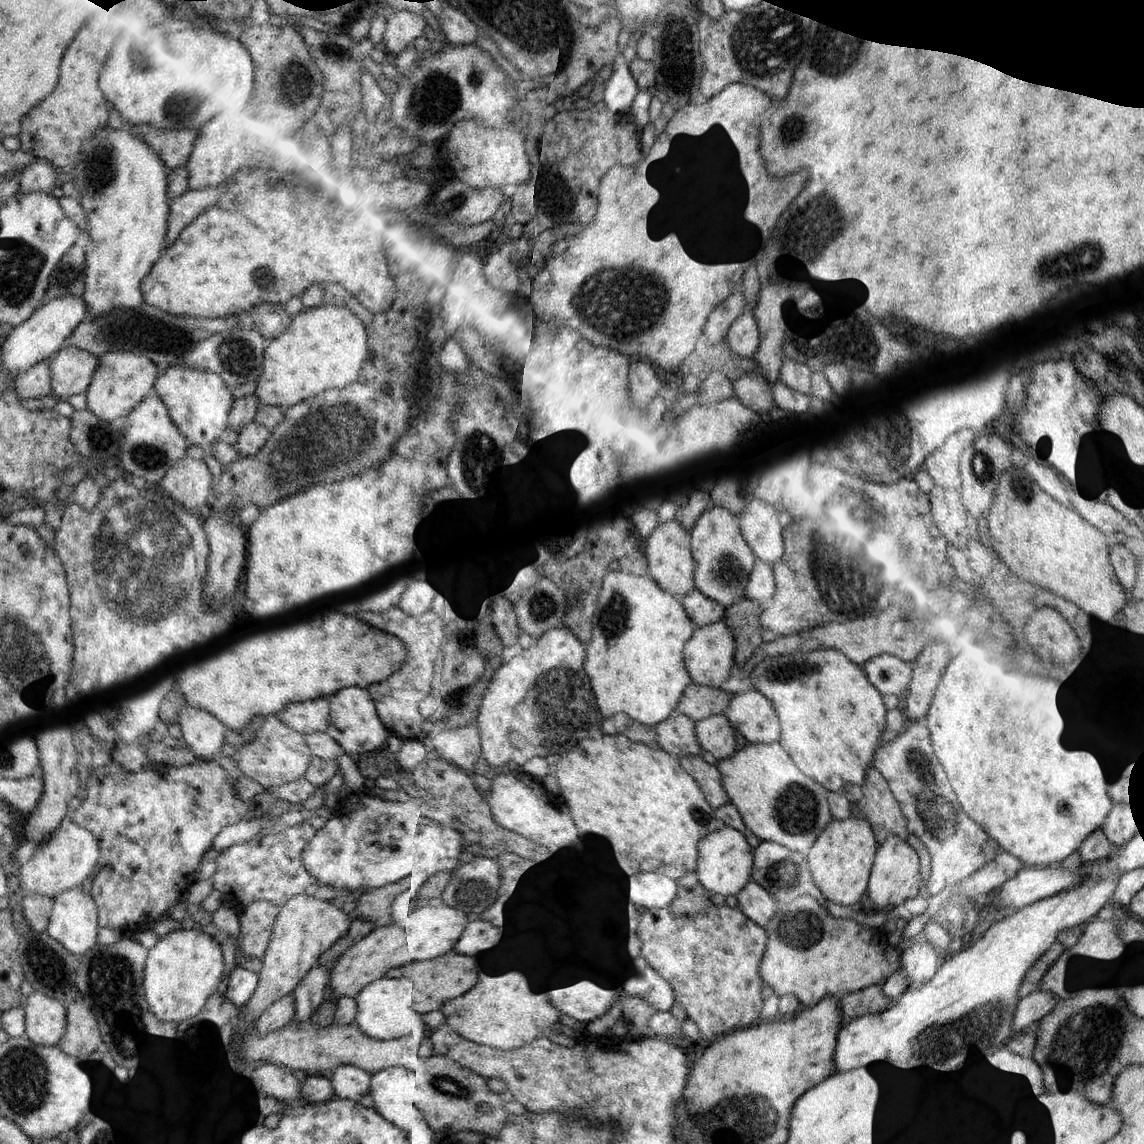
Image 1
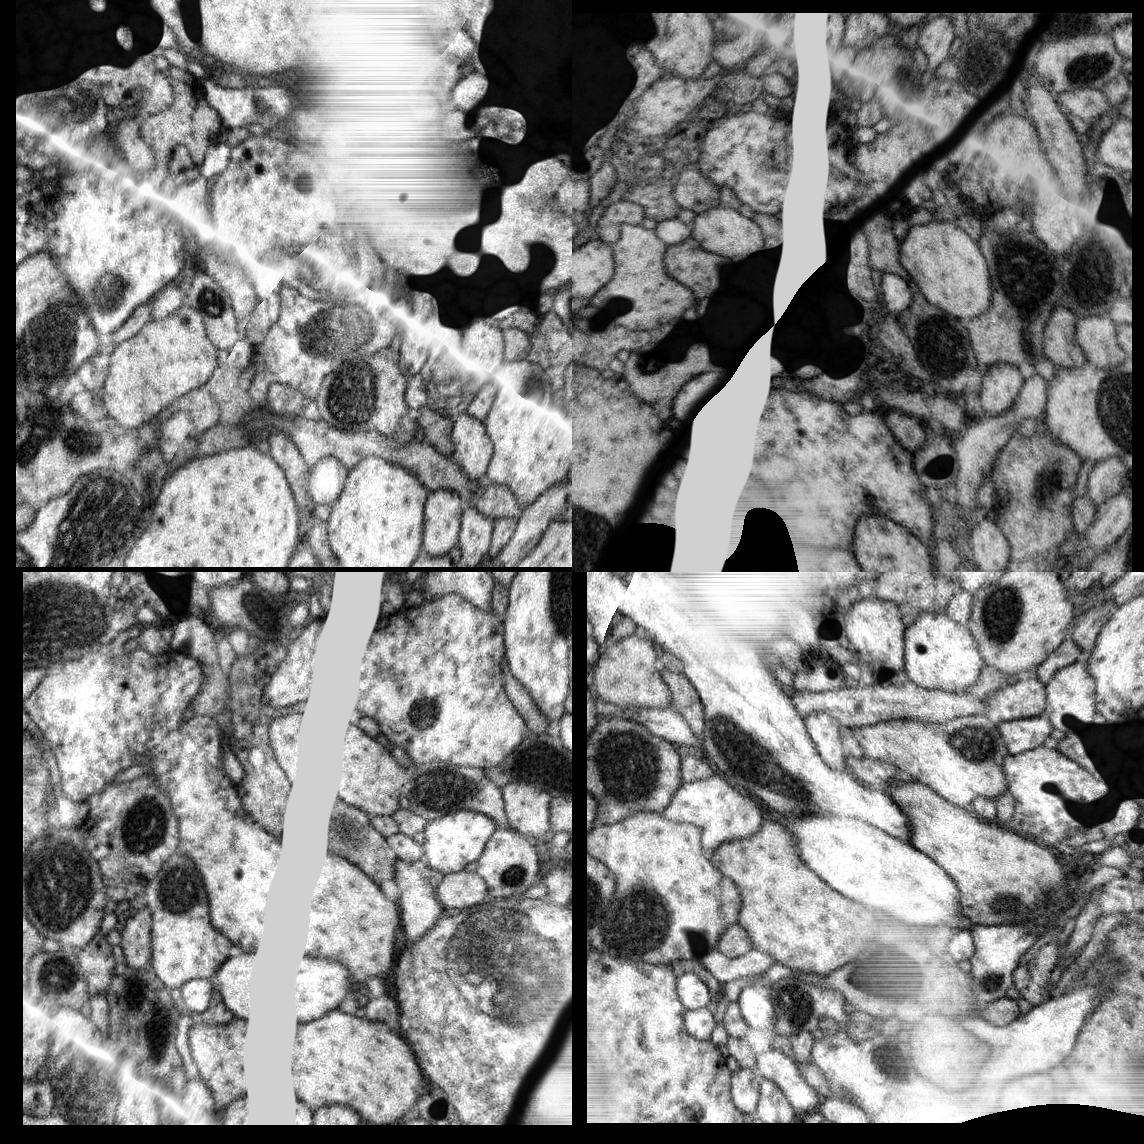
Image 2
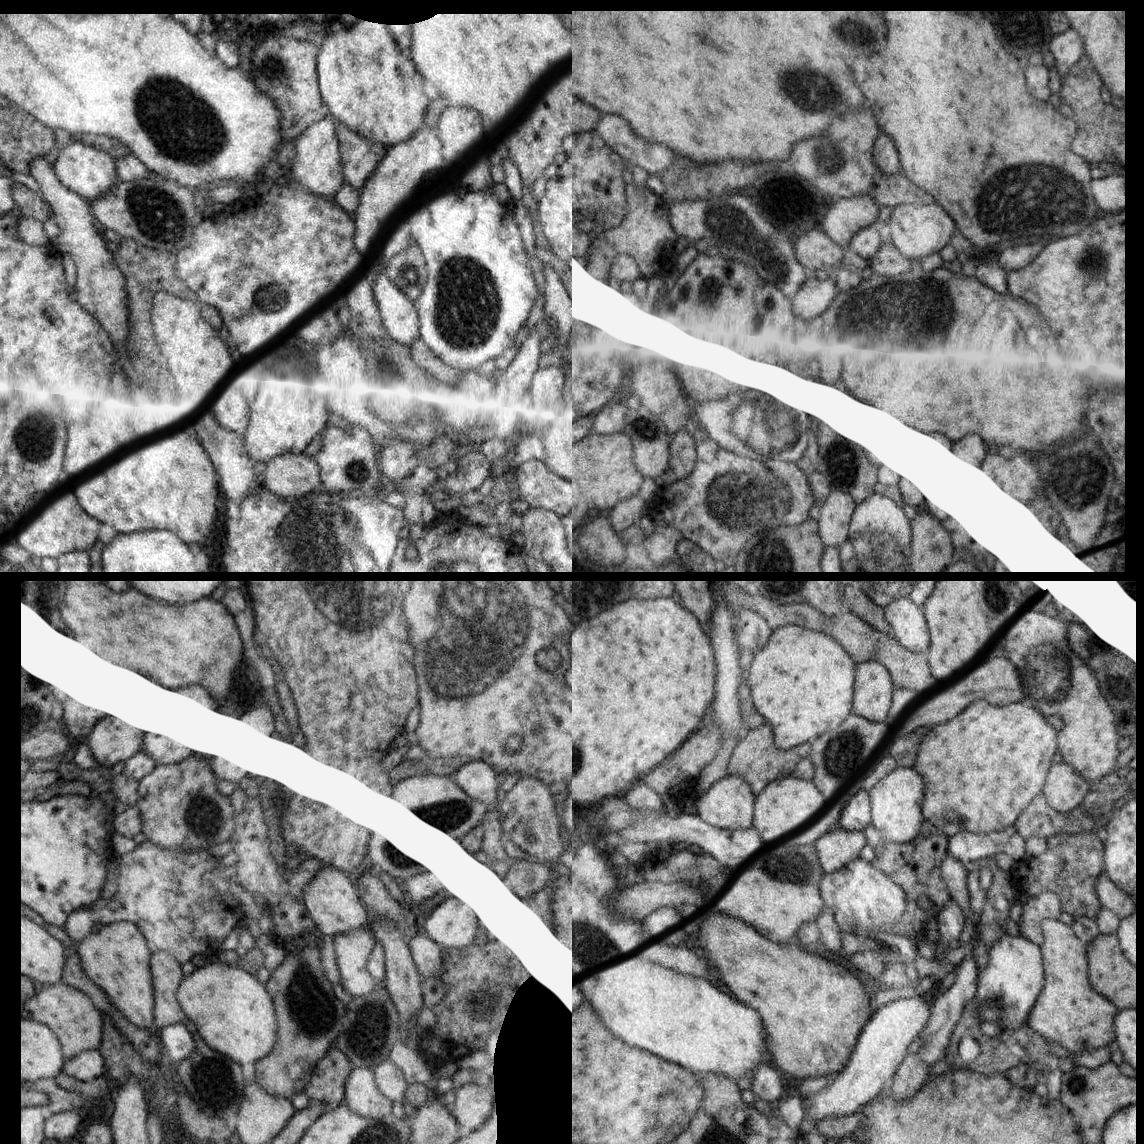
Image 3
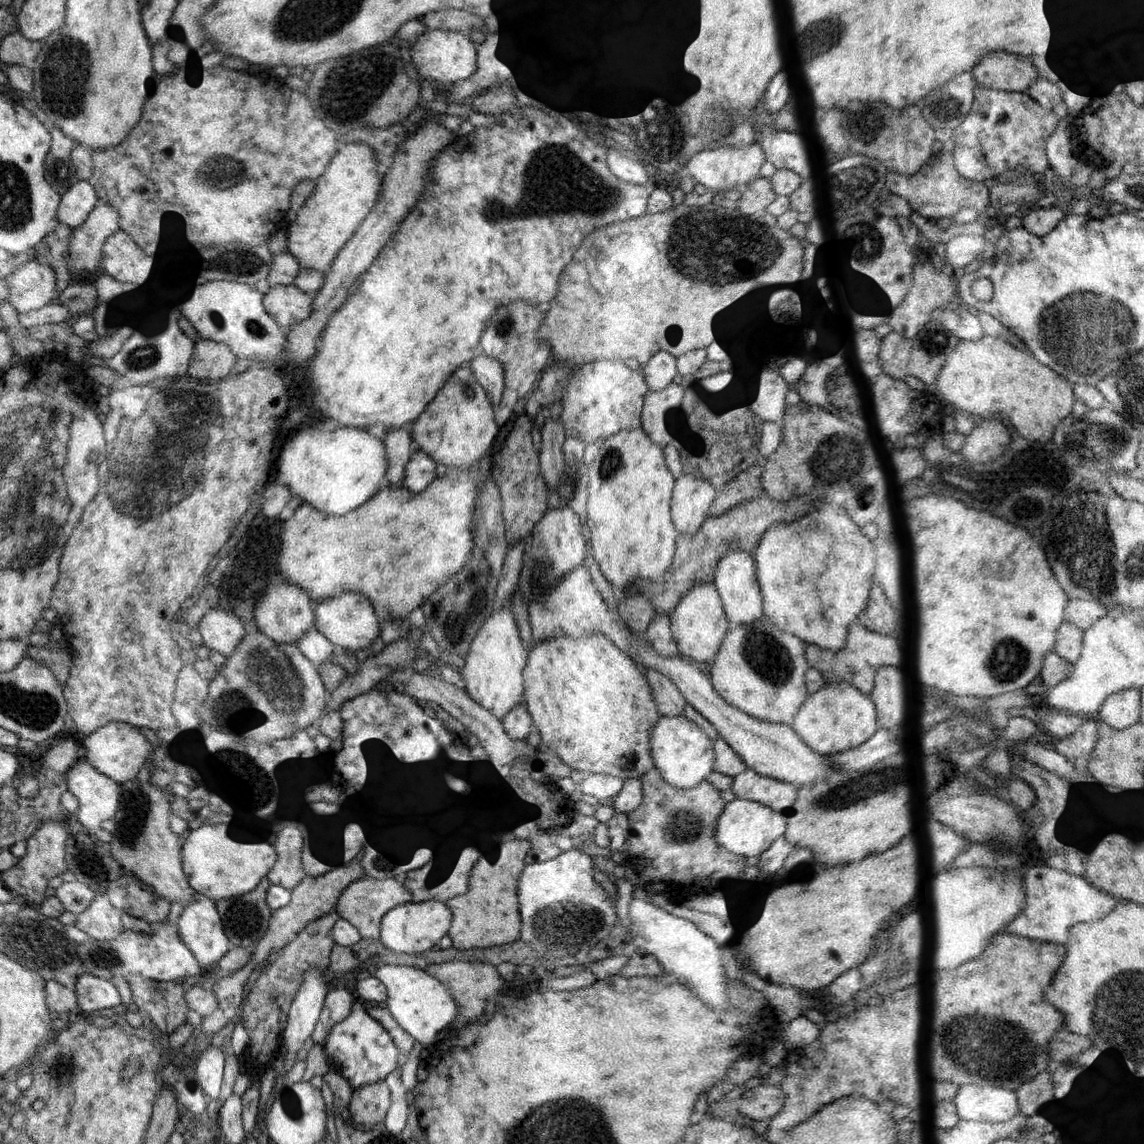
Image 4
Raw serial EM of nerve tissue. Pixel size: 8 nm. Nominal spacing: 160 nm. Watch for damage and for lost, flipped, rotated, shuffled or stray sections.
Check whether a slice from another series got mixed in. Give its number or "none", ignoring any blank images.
none

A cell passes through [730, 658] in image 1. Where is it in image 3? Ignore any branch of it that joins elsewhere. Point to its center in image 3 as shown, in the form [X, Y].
[911, 627]

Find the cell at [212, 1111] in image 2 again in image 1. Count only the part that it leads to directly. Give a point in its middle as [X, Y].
[395, 699]

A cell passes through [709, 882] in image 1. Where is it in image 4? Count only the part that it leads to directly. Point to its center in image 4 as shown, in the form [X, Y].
[679, 751]

